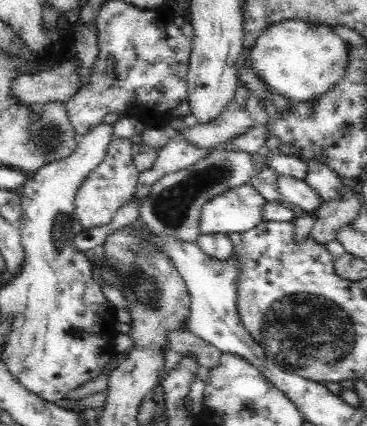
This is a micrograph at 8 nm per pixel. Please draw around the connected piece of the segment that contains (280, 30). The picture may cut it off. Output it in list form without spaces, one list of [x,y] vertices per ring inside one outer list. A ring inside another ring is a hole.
[[[300,20],[280,21],[266,28],[247,49],[251,71],[266,88],[288,100],[304,104],[316,101],[337,85],[348,67],[350,49],[324,24]]]

